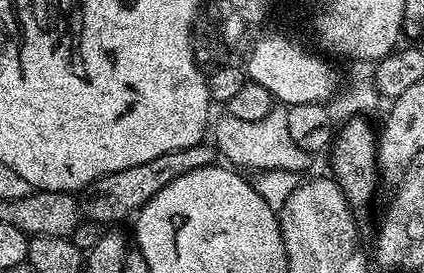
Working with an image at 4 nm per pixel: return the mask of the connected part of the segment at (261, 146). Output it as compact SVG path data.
M277 105L271 109L269 115L256 122L239 121L227 114L221 115L216 123L214 120L211 136L212 142L218 154L228 164L239 169L251 169L250 171L263 172L271 170L293 170L298 173L305 172L313 161L312 154L304 153L301 147L290 138L287 109Z

